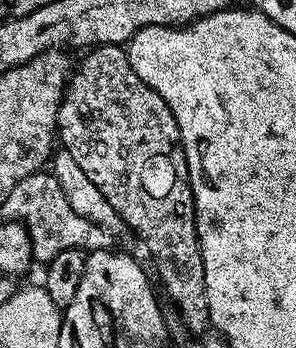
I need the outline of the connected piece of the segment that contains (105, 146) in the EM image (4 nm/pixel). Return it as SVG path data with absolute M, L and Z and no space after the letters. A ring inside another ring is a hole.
M101 44L99 48L91 49L85 56L88 57L81 64L75 65L68 87L64 90L64 101L60 103L60 113L56 119L59 143L64 143L61 144L63 151L68 152L70 158L74 158L74 162L78 162L78 166L82 166L86 178L90 178L90 182L94 182L94 186L98 186L98 190L102 190L102 198L106 198L106 202L110 202L110 206L114 206L114 210L118 210L118 214L124 219L129 229L140 235L141 242L148 247L149 254L156 259L156 276L160 279L160 284L164 287L169 302L180 311L181 322L192 332L209 331L210 310L206 298L206 278L204 277L204 263L200 253L200 239L196 233L196 203L192 197L192 187L188 181L188 167L184 157L184 145L180 143L180 128L176 125L176 113L170 110L168 103L151 86L142 82L142 78L138 78L134 66L130 66L127 51L121 45Z

